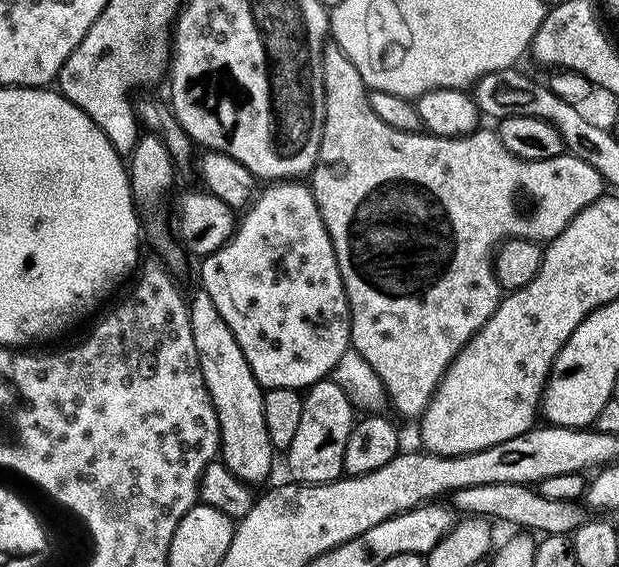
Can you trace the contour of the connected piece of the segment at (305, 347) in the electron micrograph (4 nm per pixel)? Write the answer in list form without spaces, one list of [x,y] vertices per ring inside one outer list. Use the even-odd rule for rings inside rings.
[[[277,181],[265,192],[258,194],[250,202],[243,217],[240,216],[236,224],[236,230],[229,240],[226,241],[217,251],[204,256],[201,263],[200,286],[215,301],[215,309],[223,316],[223,321],[235,333],[235,341],[239,341],[239,349],[243,349],[243,357],[247,357],[247,365],[251,365],[251,373],[255,373],[257,382],[262,388],[270,389],[308,389],[315,383],[322,382],[332,372],[338,361],[350,350],[351,340],[349,338],[349,302],[343,285],[343,277],[339,273],[339,261],[335,257],[335,249],[331,237],[327,233],[327,225],[319,213],[319,205],[313,196],[312,186],[305,187],[301,181]],[[276,227],[289,227],[289,235],[285,231],[276,231]]]

